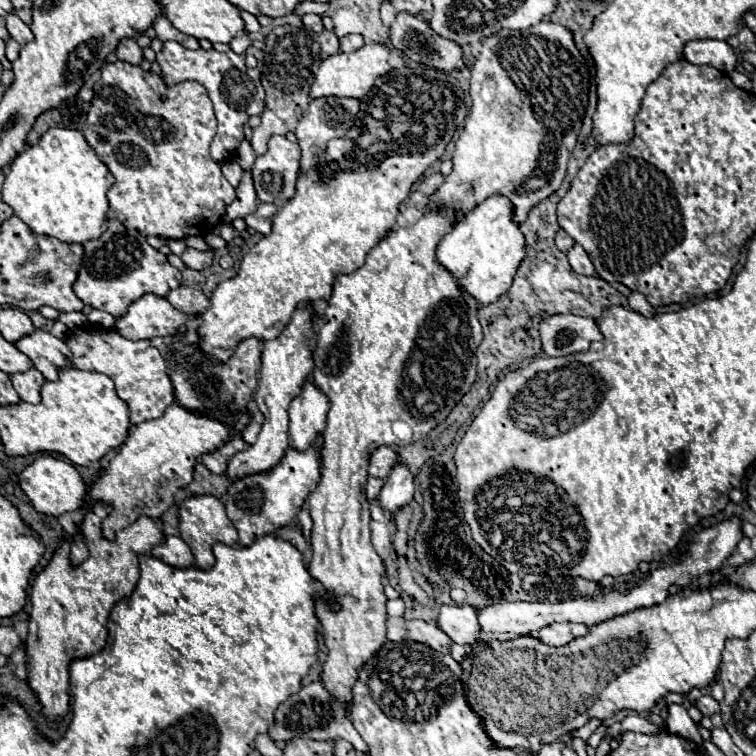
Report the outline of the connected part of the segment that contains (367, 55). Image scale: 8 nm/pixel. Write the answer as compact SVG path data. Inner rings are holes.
M365 44L353 54L333 54L327 60L321 62L319 72L315 76L315 82L311 86L311 98L321 98L321 96L345 96L345 98L357 98L361 100L375 84L375 80L391 70L389 64L389 46L387 44Z

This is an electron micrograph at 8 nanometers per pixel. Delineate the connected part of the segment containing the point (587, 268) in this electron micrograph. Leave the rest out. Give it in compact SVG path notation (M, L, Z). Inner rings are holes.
M575 244L575 246L569 250L567 258L569 258L569 264L571 264L571 268L573 268L577 274L599 278L599 274L595 272L595 266L593 266L593 262L589 260L587 252L585 252L585 250L583 250L579 244Z

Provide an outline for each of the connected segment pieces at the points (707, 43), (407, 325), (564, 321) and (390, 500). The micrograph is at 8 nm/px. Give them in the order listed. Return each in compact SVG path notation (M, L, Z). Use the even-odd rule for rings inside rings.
M693 40L685 46L683 56L693 64L709 64L721 72L731 72L737 64L737 54L725 40Z
M425 210L425 214L419 218L419 222L415 222L413 226L409 226L407 230L397 228L391 234L387 234L387 238L383 238L369 254L365 264L351 274L343 274L337 276L335 284L333 284L333 294L329 298L329 308L325 310L321 324L317 328L317 344L315 344L315 370L313 370L313 382L315 386L329 398L329 414L327 414L327 428L323 432L323 446L319 450L321 456L321 478L317 482L317 488L307 496L307 506L313 518L313 528L311 528L311 560L309 560L309 574L313 576L313 580L321 582L325 592L331 594L337 604L339 610L333 610L329 606L329 602L323 600L315 600L315 614L323 626L323 638L325 638L325 646L329 648L327 660L323 664L323 672L321 672L321 682L327 688L327 692L331 692L331 696L335 696L339 702L351 706L353 704L353 694L351 688L357 680L357 672L359 668L385 644L385 622L387 622L387 612L385 612L385 594L383 594L383 576L385 576L385 568L381 558L377 556L373 544L371 544L371 530L369 530L369 500L365 498L365 482L367 482L367 468L369 468L369 456L375 448L379 446L397 445L399 447L407 446L413 442L423 440L439 422L443 422L447 418L447 414L453 410L453 406L469 392L471 384L475 382L475 374L477 374L477 364L475 364L475 350L479 346L479 342L483 340L483 330L481 324L477 320L477 310L479 304L465 292L459 288L457 280L443 268L437 264L435 260L435 250L439 240L451 232L451 228L455 226L455 218L445 212L445 210Z
M555 314L539 326L543 352L547 356L567 356L573 352L585 352L593 340L603 340L597 320L589 316Z
M397 464L391 470L377 500L379 500L379 506L391 514L401 510L403 506L407 506L413 500L413 476L407 470L407 466Z

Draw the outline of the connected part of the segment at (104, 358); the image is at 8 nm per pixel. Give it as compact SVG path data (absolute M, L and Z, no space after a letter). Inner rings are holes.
M89 324L85 328L77 329L71 332L67 340L72 353L72 363L81 370L99 370L115 382L119 398L129 404L131 424L163 416L165 408L175 402L175 396L173 396L173 384L165 372L167 362L161 356L161 352L153 348L149 340L129 340L117 334L113 328L101 328ZM93 330L113 330L113 332L93 332Z

